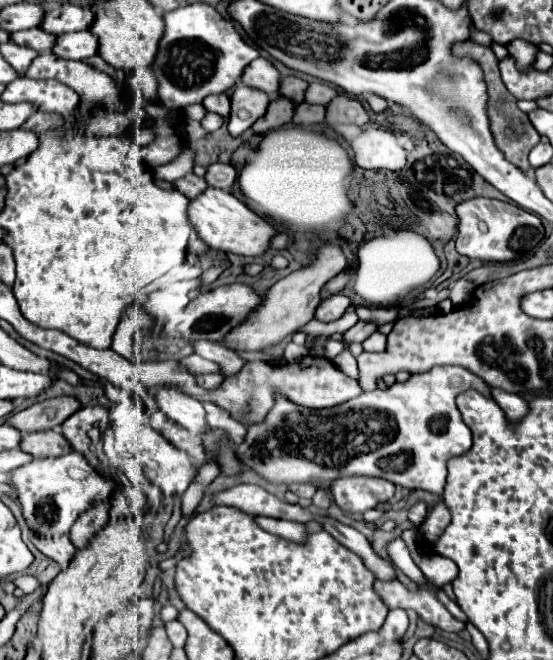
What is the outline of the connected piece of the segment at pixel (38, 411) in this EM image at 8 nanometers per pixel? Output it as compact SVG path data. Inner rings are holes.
M72 396L50 398L44 402L36 402L20 412L8 416L8 424L20 432L38 432L60 426L68 416L72 416L80 408L80 402Z

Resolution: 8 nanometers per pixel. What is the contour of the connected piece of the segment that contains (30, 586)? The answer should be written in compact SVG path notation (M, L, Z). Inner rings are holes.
M20 574L16 580L16 586L24 590L24 594L30 594L36 590L36 576L30 576L30 574Z

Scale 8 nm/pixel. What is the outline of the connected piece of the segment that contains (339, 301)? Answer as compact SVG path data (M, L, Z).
M334 294L334 296L330 296L330 298L326 298L326 300L320 302L320 306L316 308L314 318L322 320L322 322L332 322L332 320L340 318L346 312L348 306L350 306L350 298Z

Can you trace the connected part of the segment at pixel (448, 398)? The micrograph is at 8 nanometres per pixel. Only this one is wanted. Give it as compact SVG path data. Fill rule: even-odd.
M436 366L424 374L412 374L404 384L394 384L390 386L388 390L372 390L372 392L362 392L358 398L352 398L344 404L338 404L338 406L332 406L332 408L322 408L322 410L312 410L312 408L306 408L306 406L298 406L298 404L292 404L286 396L276 396L276 402L274 402L274 408L266 414L266 418L262 422L256 422L256 424L250 424L248 426L248 432L246 432L246 438L242 444L238 444L234 448L236 452L236 458L240 460L240 464L248 470L254 470L258 476L266 478L268 482L274 482L274 484L292 484L292 482L302 482L302 484L312 484L312 486L320 486L324 490L328 490L332 486L332 480L338 480L338 478L348 478L348 476L376 476L376 478L384 478L392 484L398 484L398 486L404 486L408 490L428 490L432 494L438 494L442 496L444 494L444 484L446 484L446 464L450 458L454 456L460 456L460 454L466 454L472 446L472 434L470 430L466 428L466 424L462 422L462 416L460 416L460 410L456 406L456 396L460 392L466 392L466 390L472 390L476 388L480 394L486 394L488 398L492 398L490 394L490 386L480 380L480 376L468 372L466 368L460 368L460 366Z

